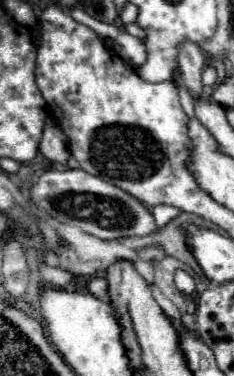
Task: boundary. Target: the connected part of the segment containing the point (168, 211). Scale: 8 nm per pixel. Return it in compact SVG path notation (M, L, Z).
M160 204L160 206L154 206L152 208L152 216L154 216L154 222L158 228L162 228L164 224L168 224L180 210L176 210L174 206L168 206L168 204Z

